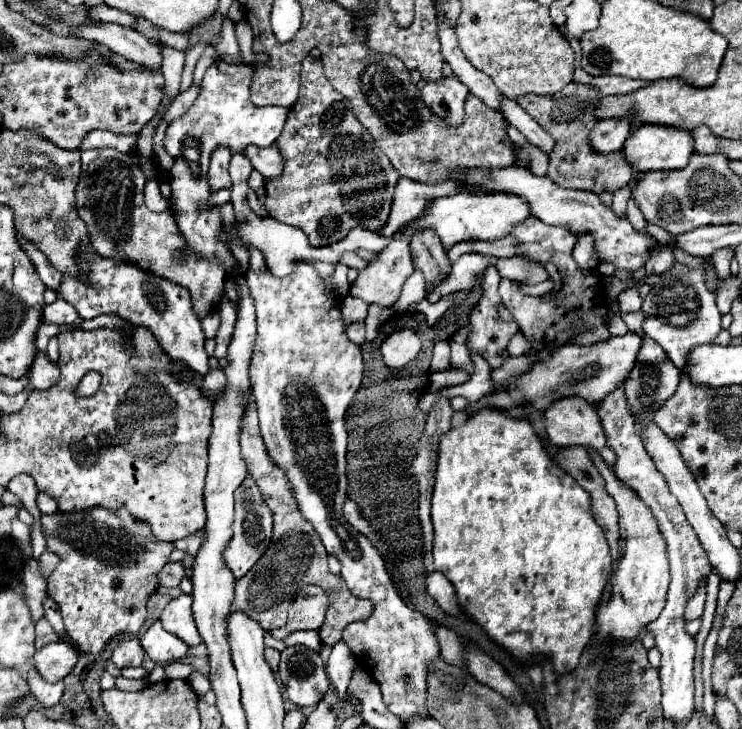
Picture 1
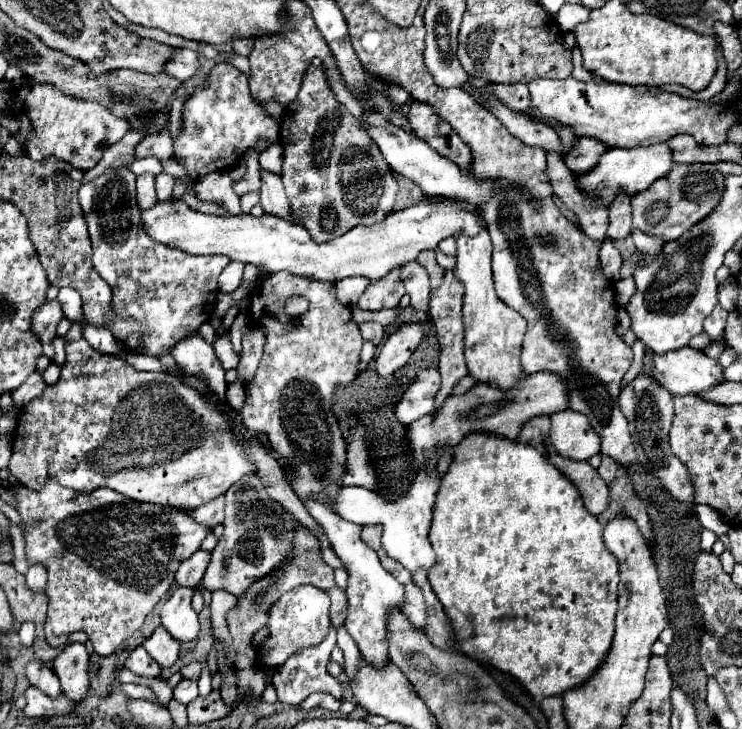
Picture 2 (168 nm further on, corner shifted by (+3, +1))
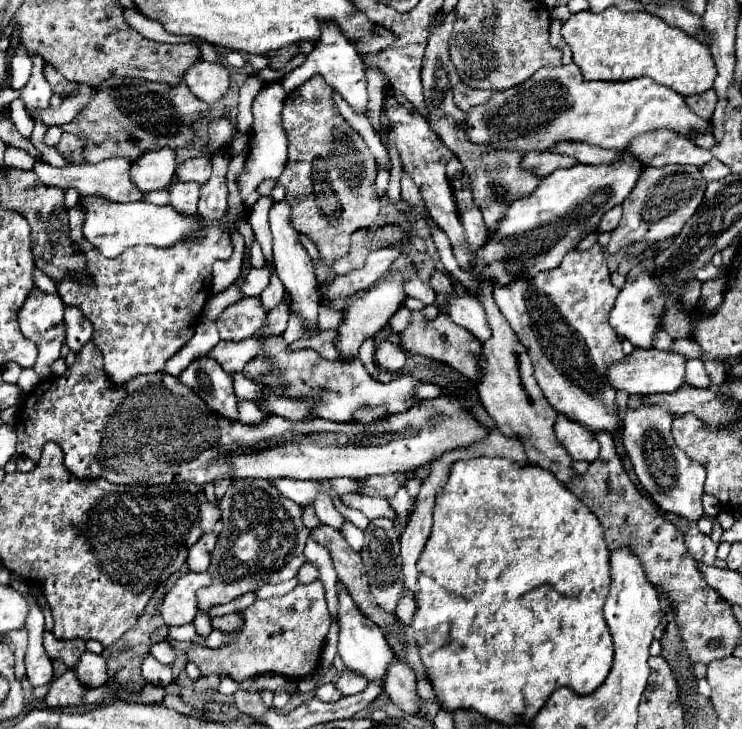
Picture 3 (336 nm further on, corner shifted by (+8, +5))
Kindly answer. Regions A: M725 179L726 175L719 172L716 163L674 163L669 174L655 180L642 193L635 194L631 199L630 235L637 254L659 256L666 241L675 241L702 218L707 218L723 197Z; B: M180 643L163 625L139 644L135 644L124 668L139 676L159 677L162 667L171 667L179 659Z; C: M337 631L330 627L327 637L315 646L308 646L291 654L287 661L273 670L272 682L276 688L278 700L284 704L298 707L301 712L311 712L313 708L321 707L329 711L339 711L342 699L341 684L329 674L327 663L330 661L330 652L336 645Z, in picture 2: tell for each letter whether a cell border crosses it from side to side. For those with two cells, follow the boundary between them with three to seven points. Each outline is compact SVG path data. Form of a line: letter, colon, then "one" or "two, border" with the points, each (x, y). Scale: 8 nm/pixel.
A: two, border (632, 229), (640, 229), (653, 236), (660, 236), (665, 241)
B: two, border (140, 642), (142, 647), (162, 666)
C: two, border (340, 700), (330, 693), (316, 691), (310, 693), (298, 706)

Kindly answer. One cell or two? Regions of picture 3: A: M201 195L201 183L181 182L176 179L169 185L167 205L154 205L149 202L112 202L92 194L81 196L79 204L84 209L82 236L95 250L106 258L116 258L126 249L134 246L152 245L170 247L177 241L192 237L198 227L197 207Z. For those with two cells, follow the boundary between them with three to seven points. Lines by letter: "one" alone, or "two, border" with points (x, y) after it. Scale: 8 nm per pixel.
A: two, border (166, 205), (172, 206), (179, 213), (196, 215)

